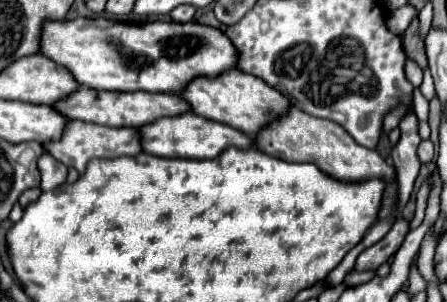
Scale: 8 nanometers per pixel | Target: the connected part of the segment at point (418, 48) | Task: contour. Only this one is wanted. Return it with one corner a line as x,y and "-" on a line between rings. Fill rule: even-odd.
409,25
401,37
403,41
403,49
405,49
405,55
407,59
415,61
421,69
427,67
427,55
425,55
425,43
419,39
419,31
417,31
419,25

